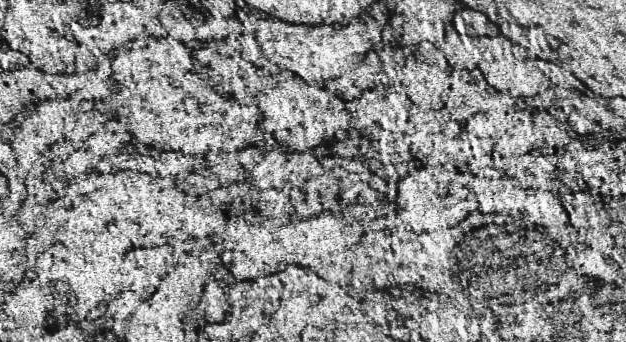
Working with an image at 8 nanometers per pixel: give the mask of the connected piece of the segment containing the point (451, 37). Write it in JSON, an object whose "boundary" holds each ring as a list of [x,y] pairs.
{"boundary":[[[457,30],[447,32],[447,38],[441,50],[447,56],[449,64],[453,64],[459,70],[473,70],[479,62],[479,52],[475,48],[473,38],[459,34]]]}

